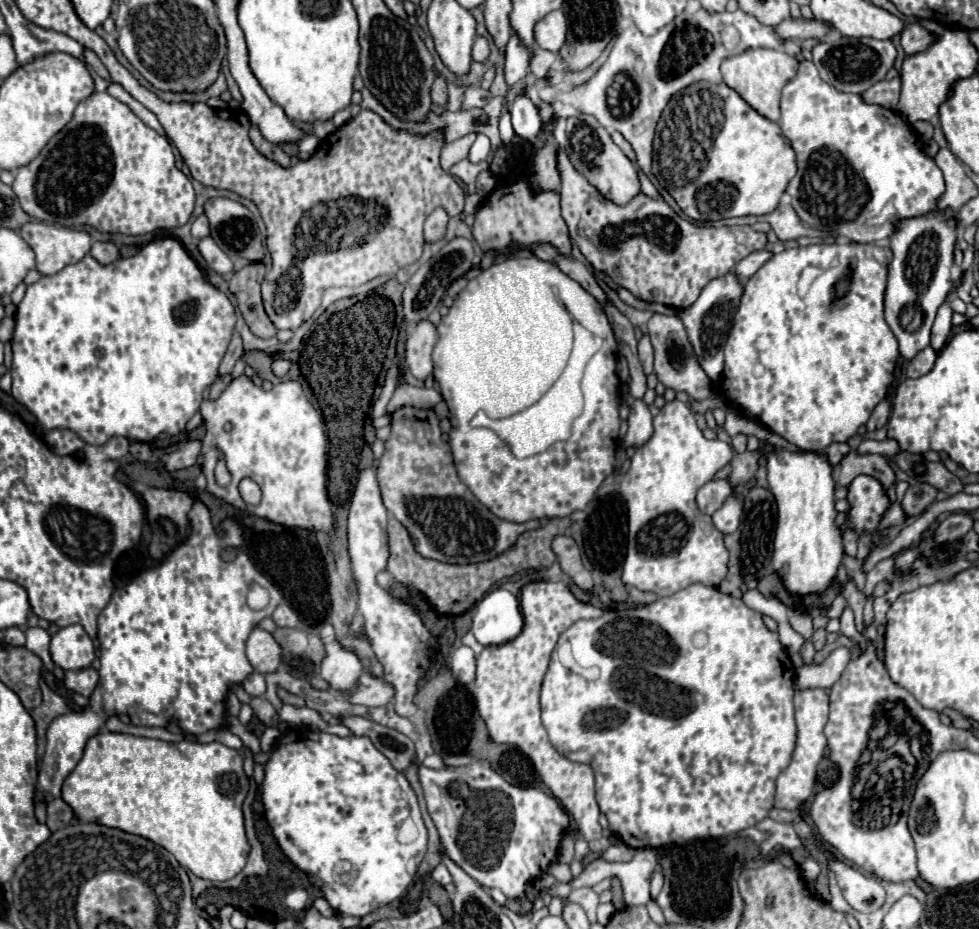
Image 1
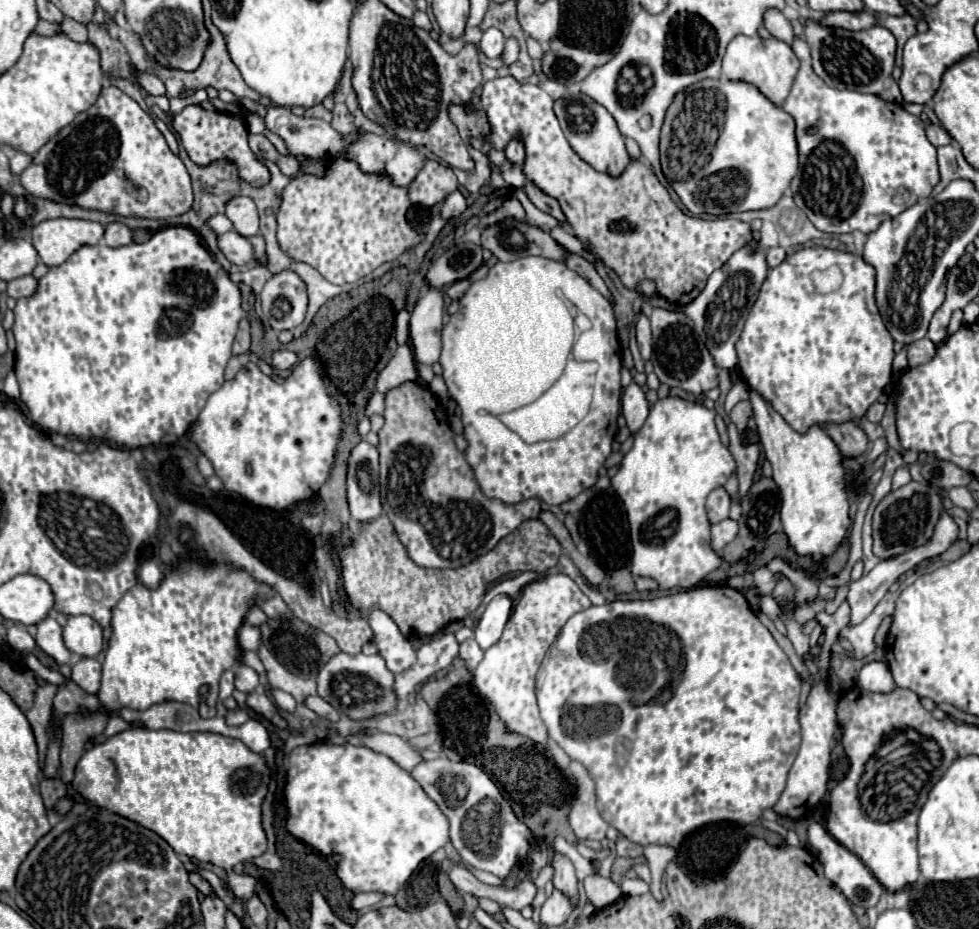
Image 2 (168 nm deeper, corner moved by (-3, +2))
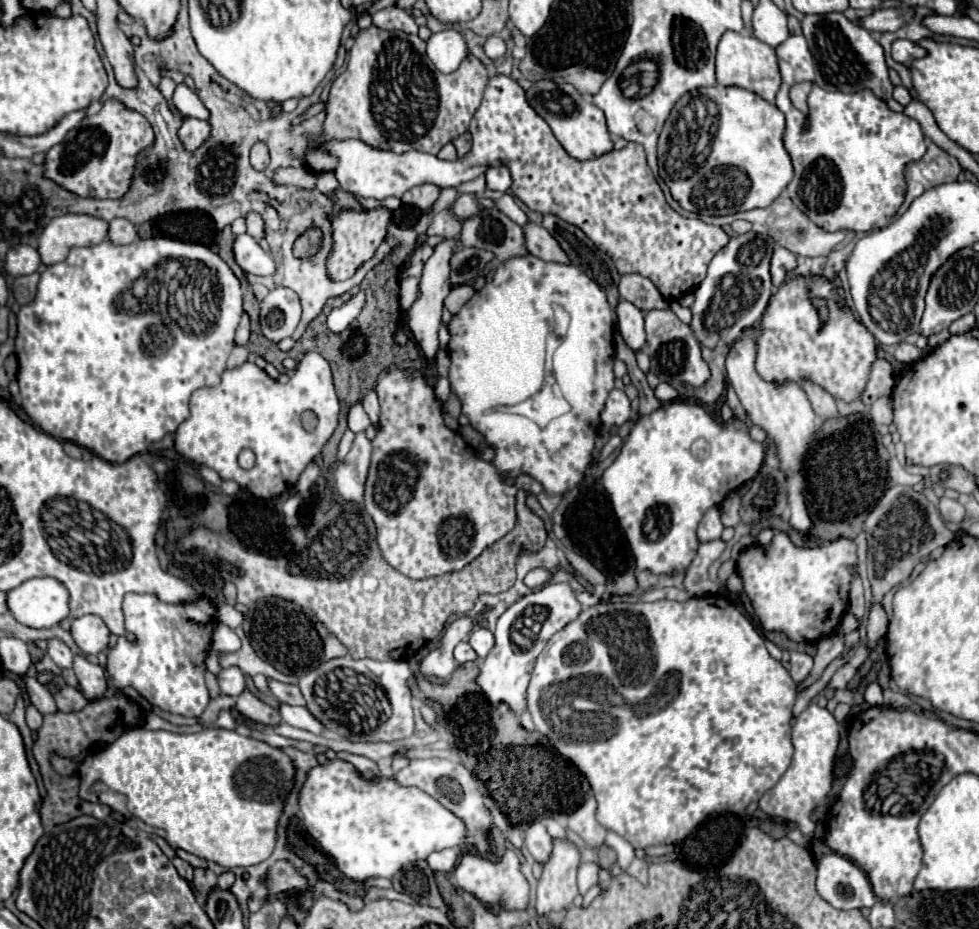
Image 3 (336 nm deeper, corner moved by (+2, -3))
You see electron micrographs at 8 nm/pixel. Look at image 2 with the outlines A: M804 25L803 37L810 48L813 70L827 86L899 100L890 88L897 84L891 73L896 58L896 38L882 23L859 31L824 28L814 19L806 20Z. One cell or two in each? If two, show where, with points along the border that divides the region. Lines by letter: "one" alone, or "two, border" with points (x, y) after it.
A: one

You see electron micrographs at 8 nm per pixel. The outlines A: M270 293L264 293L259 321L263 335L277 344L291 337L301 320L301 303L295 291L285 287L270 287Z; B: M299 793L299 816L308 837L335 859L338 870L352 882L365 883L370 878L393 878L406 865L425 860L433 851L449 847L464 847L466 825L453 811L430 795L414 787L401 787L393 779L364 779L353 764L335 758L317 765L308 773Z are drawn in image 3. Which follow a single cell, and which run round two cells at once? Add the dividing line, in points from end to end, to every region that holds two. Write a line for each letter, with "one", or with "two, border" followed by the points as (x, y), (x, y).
A: one
B: one

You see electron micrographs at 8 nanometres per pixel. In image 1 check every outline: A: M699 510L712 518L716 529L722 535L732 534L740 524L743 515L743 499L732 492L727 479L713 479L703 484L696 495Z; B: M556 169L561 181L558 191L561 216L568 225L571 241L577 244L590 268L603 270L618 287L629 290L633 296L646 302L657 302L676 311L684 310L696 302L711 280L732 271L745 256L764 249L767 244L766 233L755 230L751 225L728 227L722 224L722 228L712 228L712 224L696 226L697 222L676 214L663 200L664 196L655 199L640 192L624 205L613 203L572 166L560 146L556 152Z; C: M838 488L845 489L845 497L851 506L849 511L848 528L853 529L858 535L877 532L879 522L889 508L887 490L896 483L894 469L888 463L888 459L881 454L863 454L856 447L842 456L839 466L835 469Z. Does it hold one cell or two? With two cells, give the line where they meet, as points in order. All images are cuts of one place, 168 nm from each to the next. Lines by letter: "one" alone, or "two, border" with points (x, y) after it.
A: two, border (732, 494), (720, 506), (711, 517)
B: one
C: two, border (845, 489), (858, 475), (865, 474), (873, 477), (885, 491)

